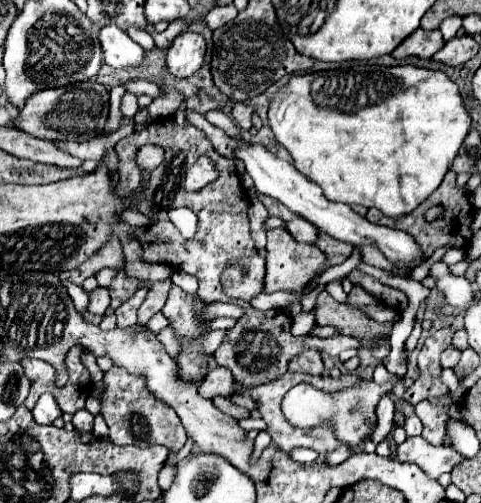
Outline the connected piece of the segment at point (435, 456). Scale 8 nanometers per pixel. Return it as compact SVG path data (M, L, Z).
M409 436L403 444L397 444L395 458L399 462L417 464L433 480L451 472L453 466L463 460L463 456L451 446L433 446L423 436Z

